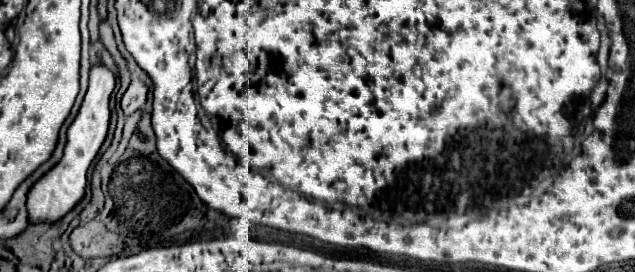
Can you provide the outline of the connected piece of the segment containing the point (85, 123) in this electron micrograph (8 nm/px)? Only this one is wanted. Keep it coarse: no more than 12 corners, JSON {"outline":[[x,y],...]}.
{"outline":[[90,68],[62,160],[28,192],[28,224],[64,218],[106,140],[114,74]]}

